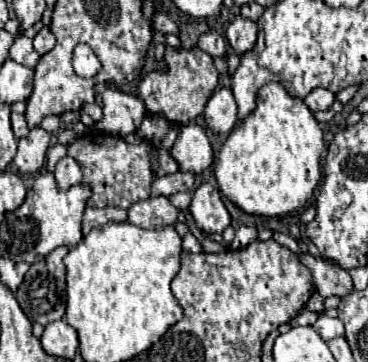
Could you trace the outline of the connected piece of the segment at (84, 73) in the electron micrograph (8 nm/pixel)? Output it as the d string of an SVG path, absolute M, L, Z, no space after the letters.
M77 45L73 51L73 68L80 77L94 77L100 69L100 61L88 45Z

